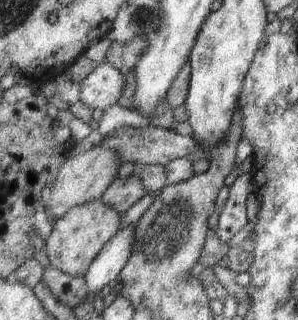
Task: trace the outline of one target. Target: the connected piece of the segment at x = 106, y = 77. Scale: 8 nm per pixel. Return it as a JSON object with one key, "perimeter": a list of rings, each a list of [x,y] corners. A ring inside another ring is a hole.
{"perimeter":[[[108,62],[100,63],[100,66],[94,68],[94,72],[79,85],[79,100],[92,111],[108,110],[110,106],[118,105],[124,86],[126,78],[120,70]]]}

